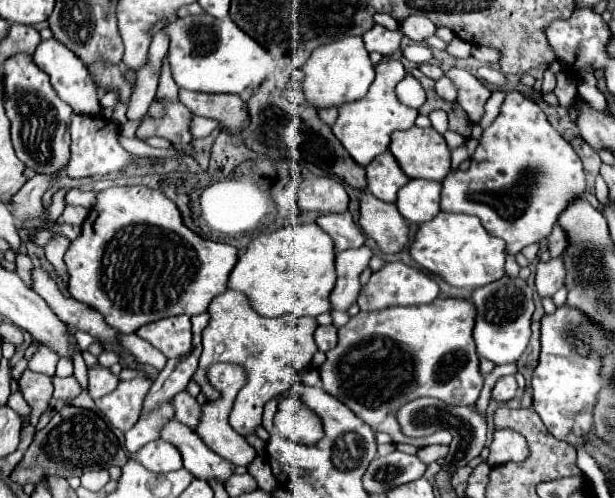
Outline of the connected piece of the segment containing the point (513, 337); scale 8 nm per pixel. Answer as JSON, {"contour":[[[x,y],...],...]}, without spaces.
{"contour":[[[521,278],[495,280],[487,286],[481,286],[473,292],[473,304],[477,306],[477,322],[473,328],[473,340],[477,354],[491,360],[493,364],[511,364],[521,358],[529,344],[531,336],[531,314],[533,306],[533,288]]]}

